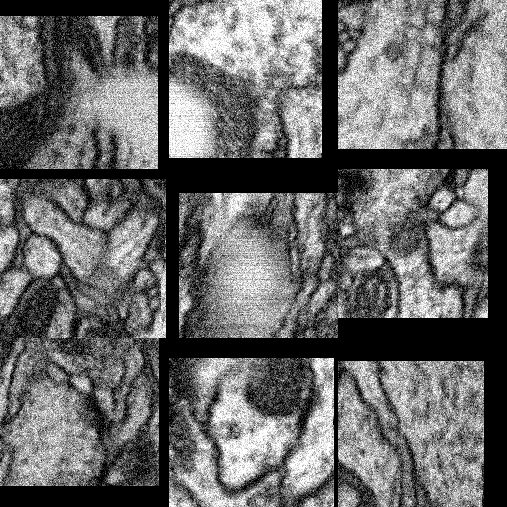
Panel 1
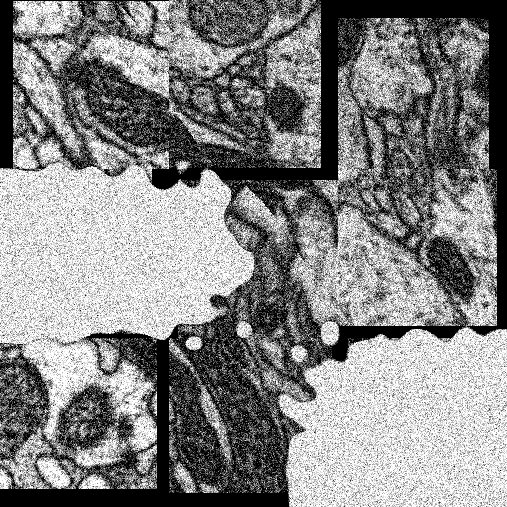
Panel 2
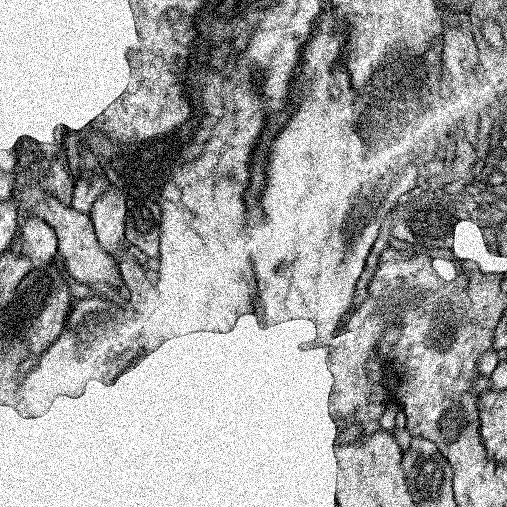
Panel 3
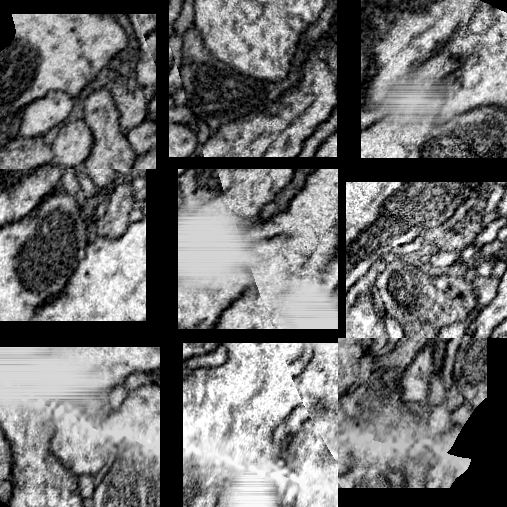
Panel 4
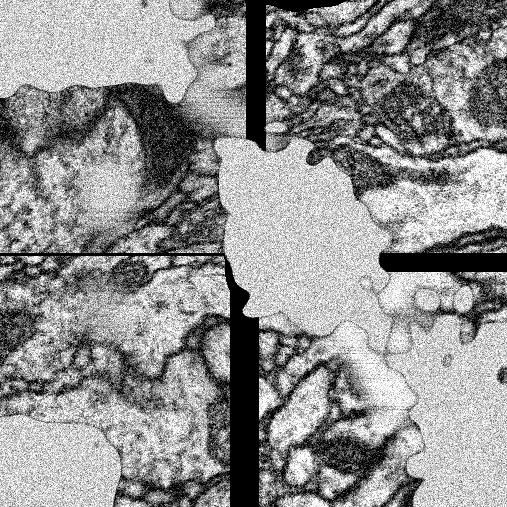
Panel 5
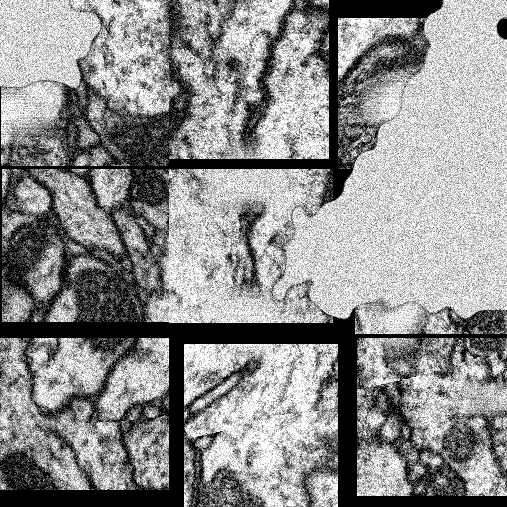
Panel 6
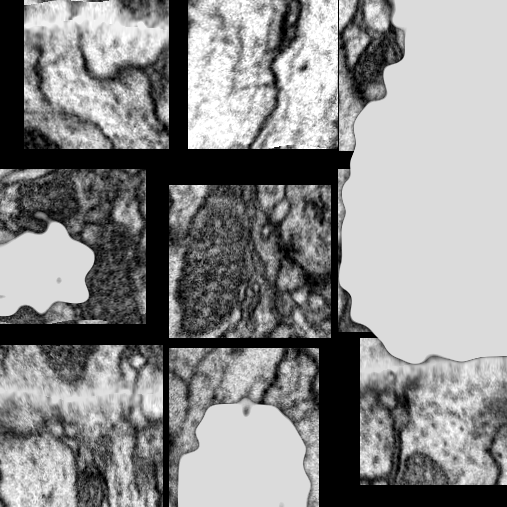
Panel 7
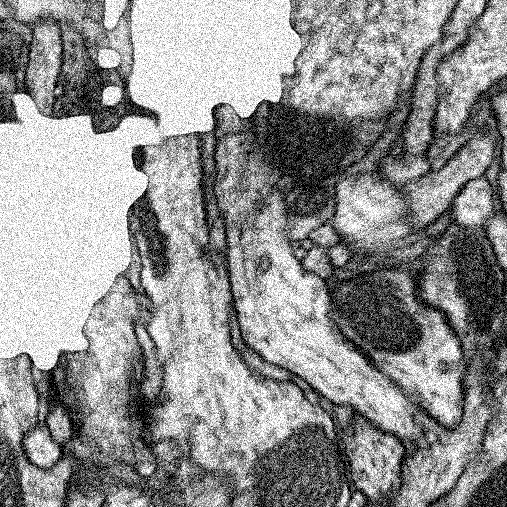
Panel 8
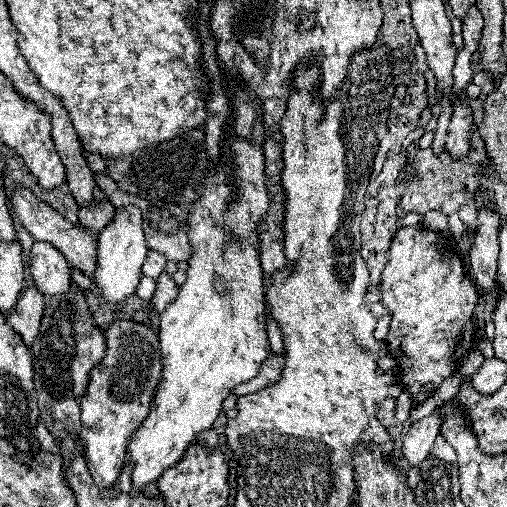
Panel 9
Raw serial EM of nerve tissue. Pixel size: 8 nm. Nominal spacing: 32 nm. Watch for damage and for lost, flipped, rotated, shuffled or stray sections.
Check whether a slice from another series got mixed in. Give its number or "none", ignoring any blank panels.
2

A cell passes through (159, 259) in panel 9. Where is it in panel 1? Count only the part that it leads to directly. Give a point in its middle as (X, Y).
(143, 279)

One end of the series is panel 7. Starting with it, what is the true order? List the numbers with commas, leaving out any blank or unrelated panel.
7, 5, 6, 3, 4, 1, 8, 9

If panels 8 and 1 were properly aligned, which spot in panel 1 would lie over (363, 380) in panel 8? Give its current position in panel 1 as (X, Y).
(317, 444)

